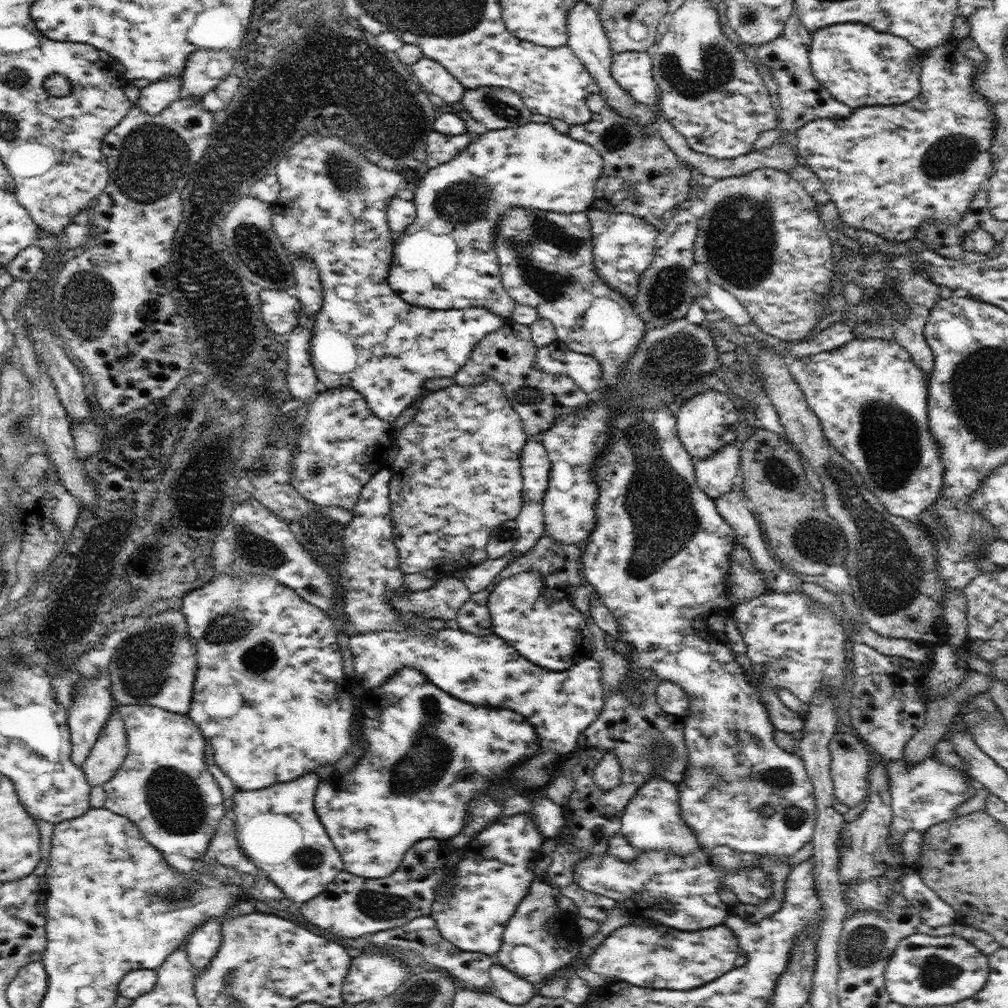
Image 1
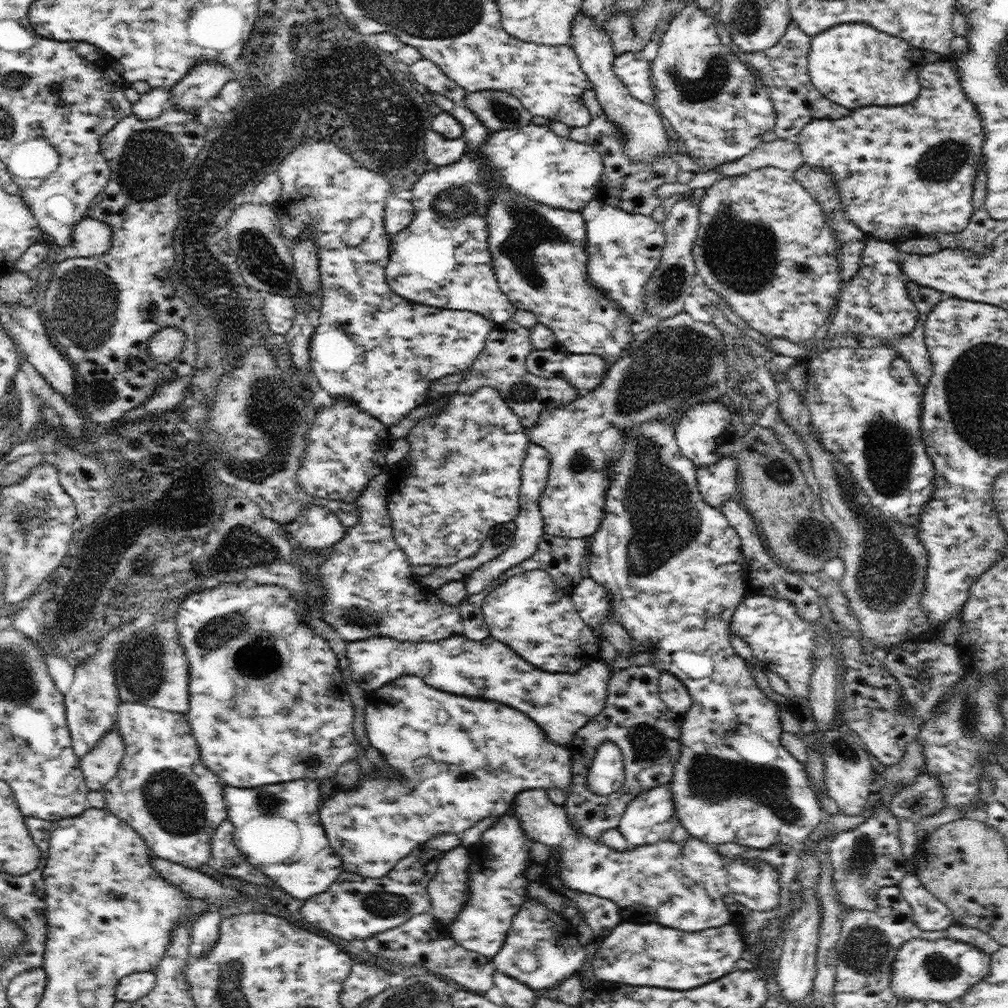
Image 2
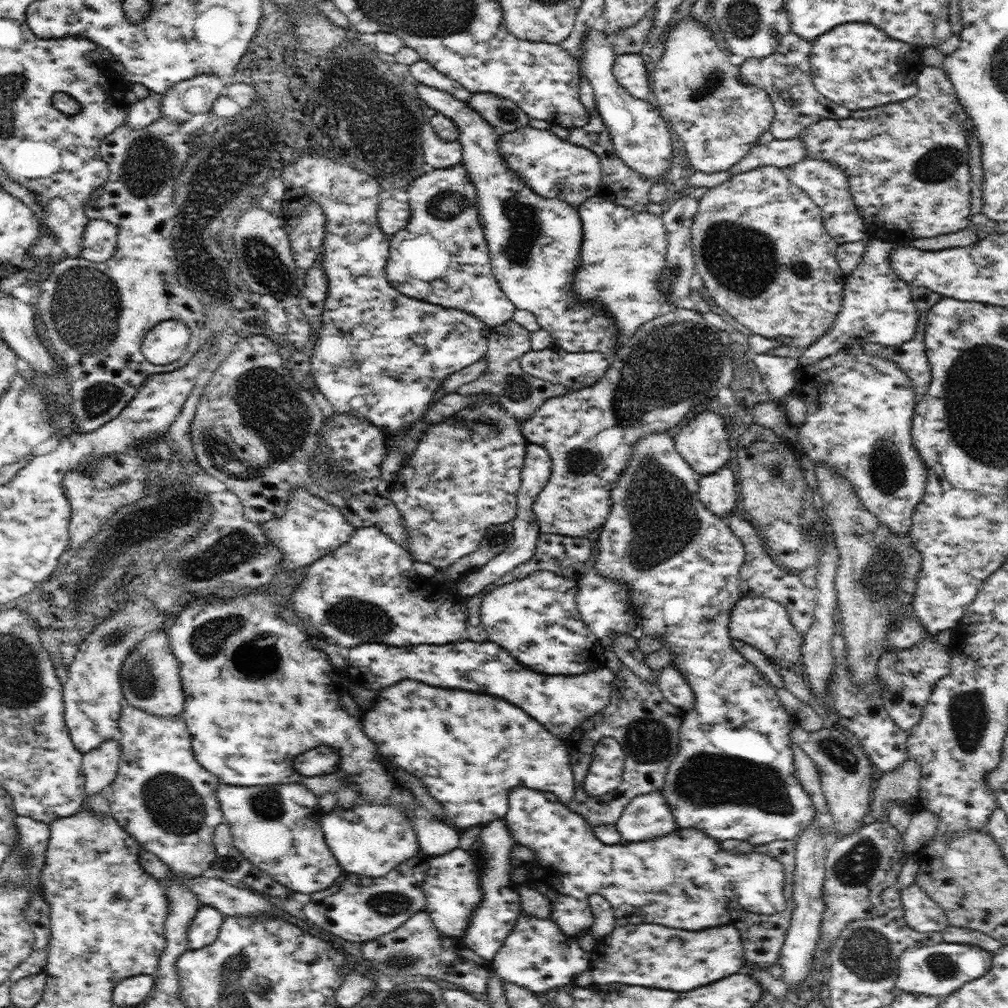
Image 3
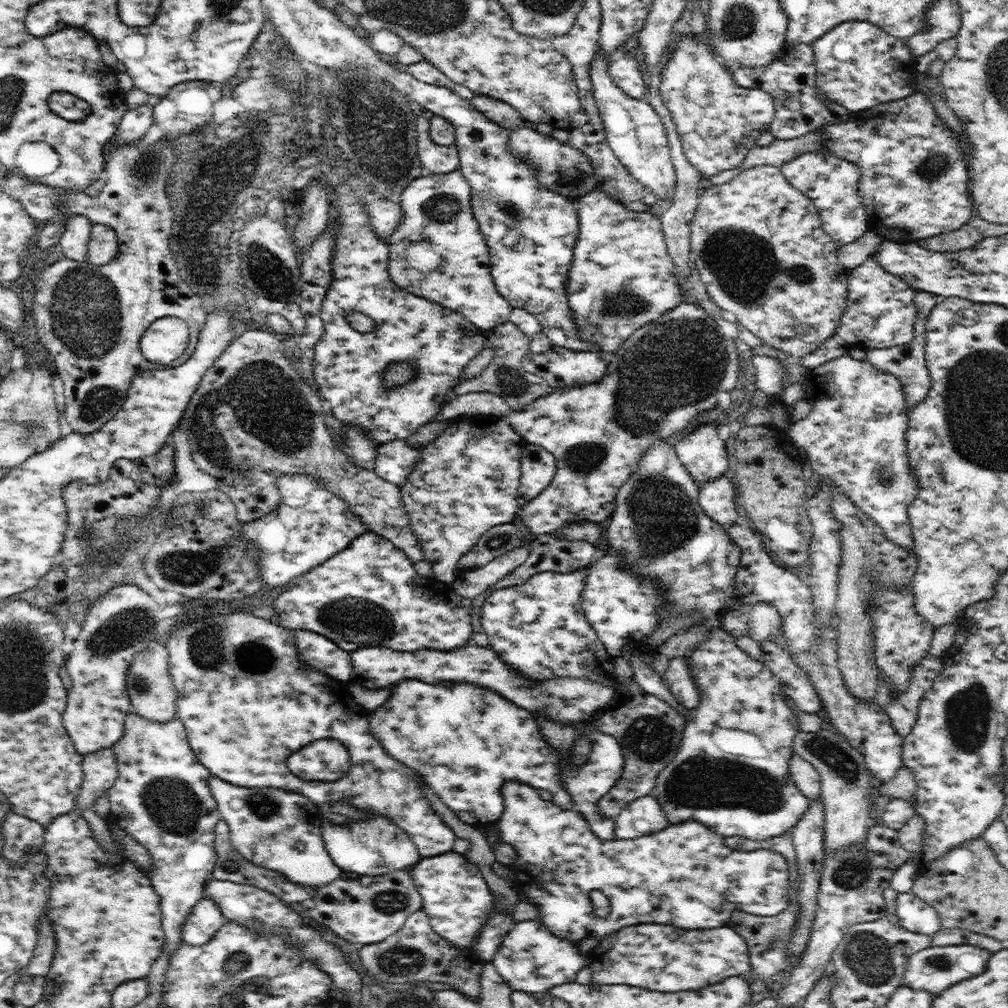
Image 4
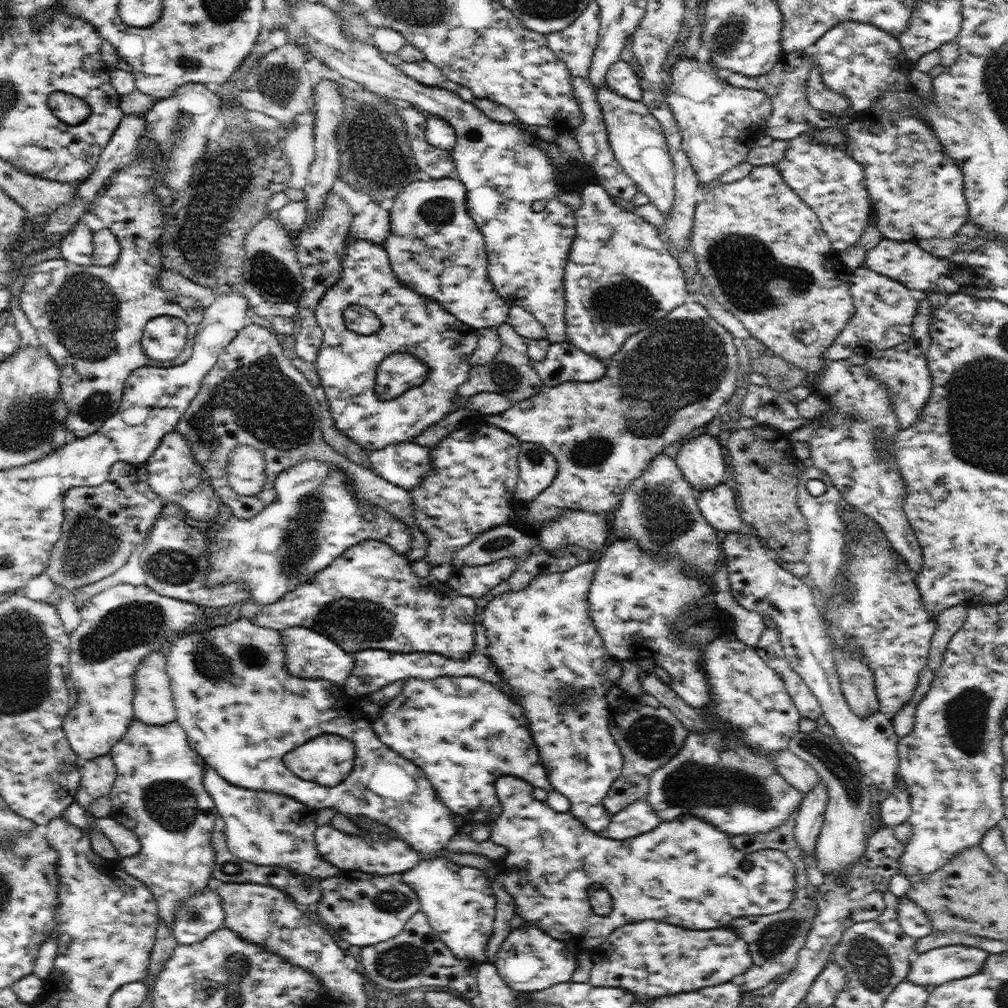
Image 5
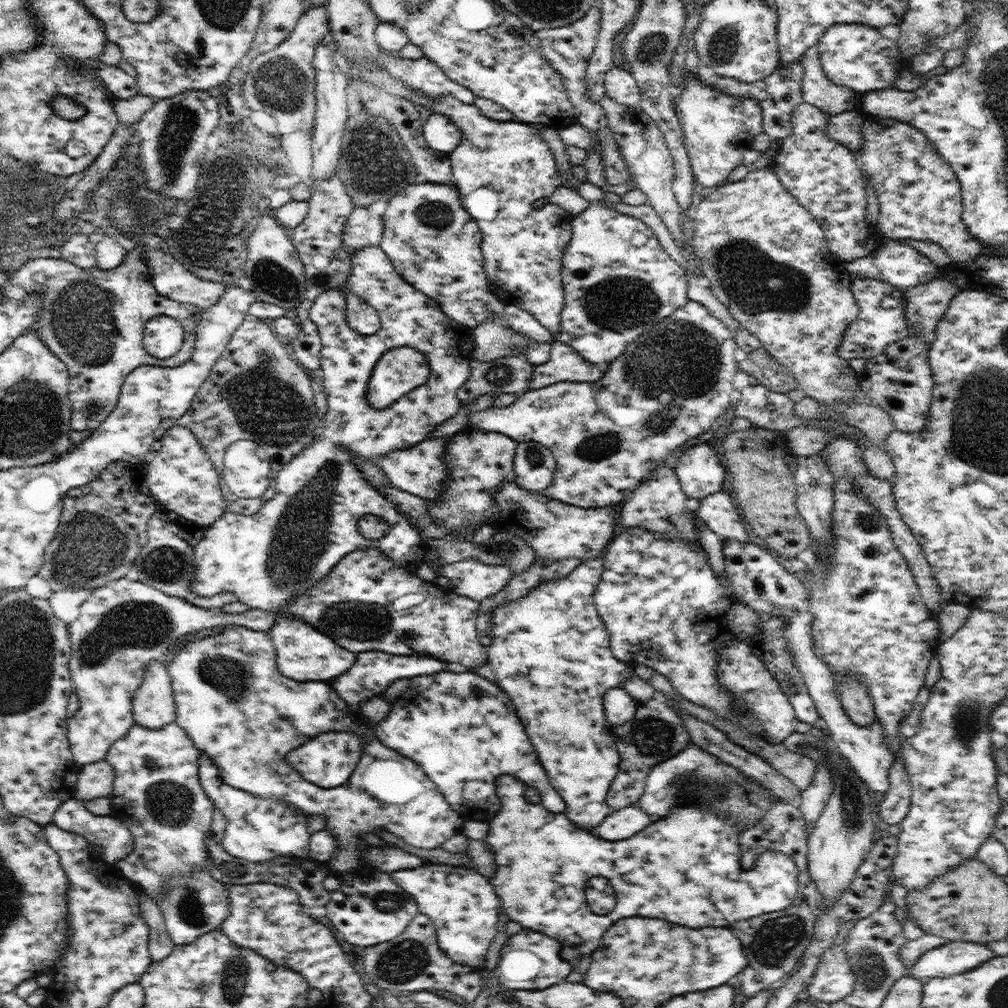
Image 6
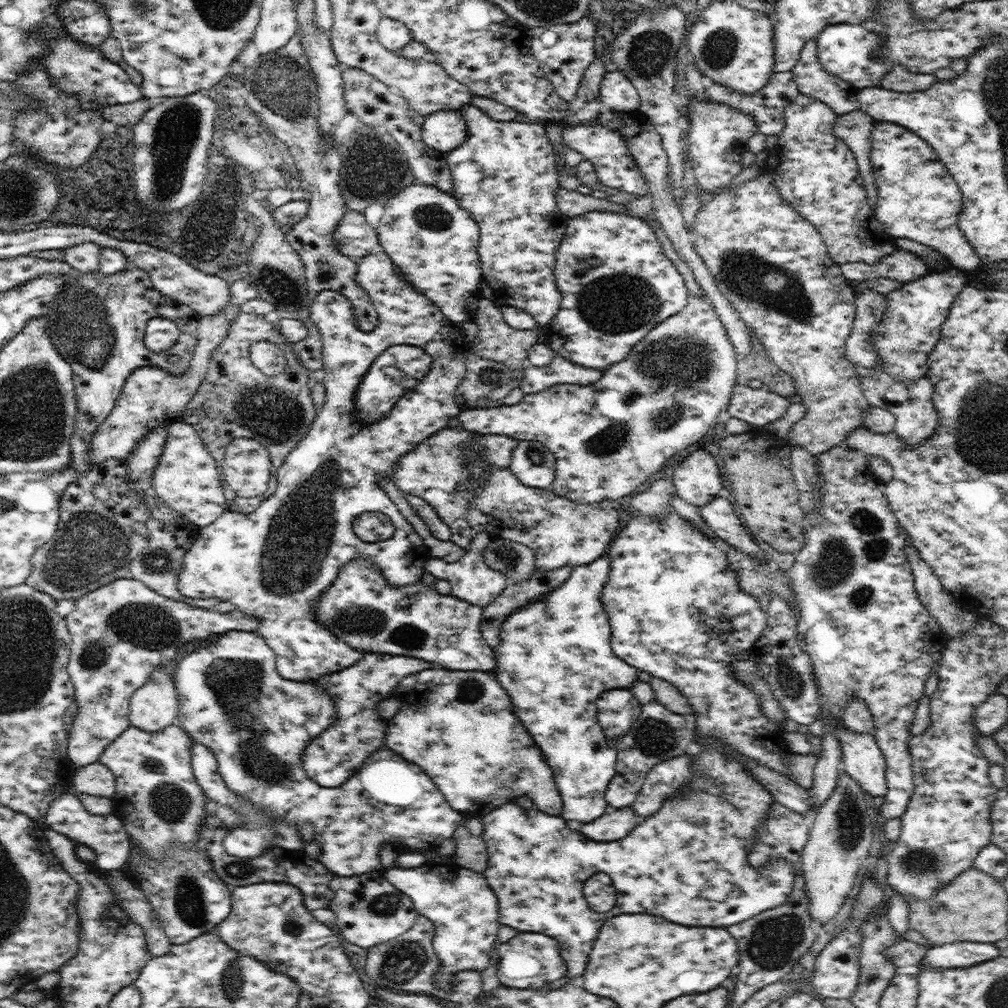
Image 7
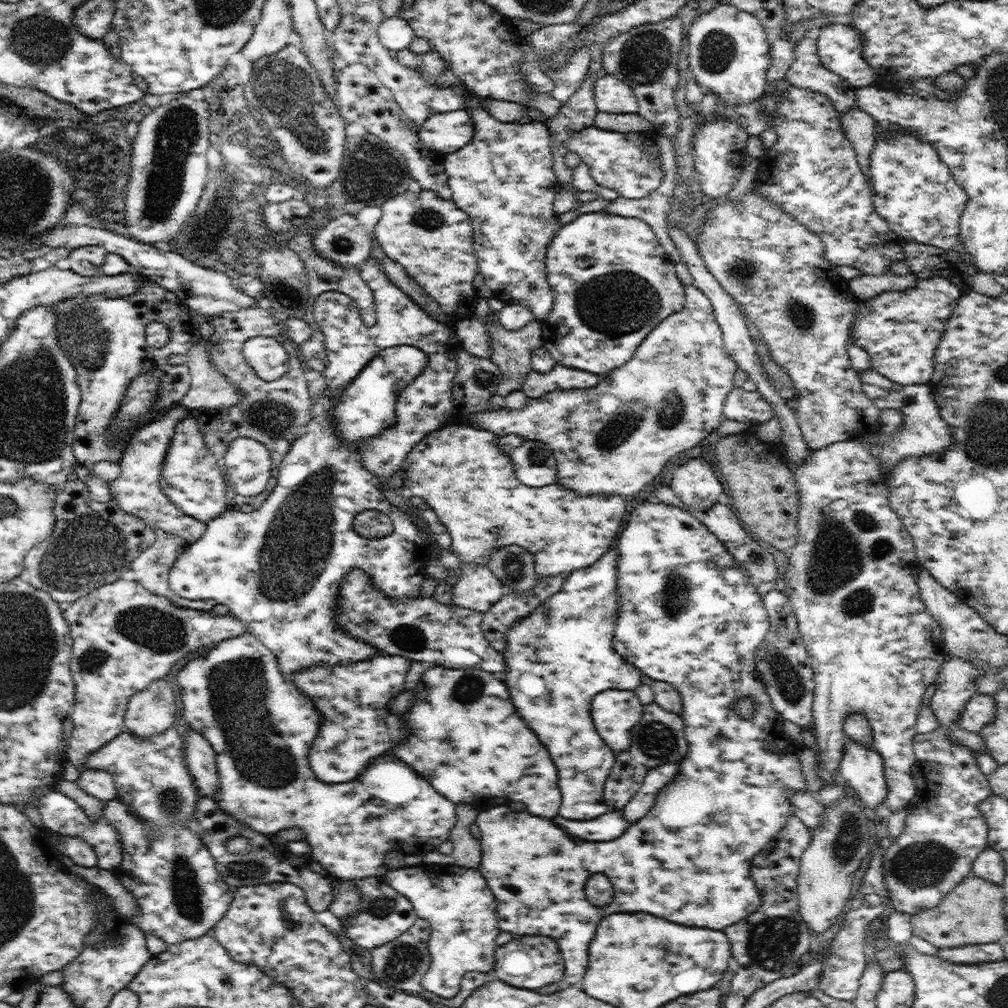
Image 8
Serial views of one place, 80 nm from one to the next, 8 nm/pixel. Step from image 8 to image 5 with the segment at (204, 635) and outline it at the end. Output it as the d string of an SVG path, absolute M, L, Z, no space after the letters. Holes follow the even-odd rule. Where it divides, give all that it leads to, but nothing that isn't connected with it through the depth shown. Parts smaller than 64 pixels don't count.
M363 540L343 552L329 567L318 571L313 579L299 584L276 602L264 605L251 620L258 626L277 631L293 626L311 628L353 654L378 649L400 653L428 652L452 660L468 660L476 648L473 623L476 599L456 592L448 582L436 580L431 574L425 578L418 577L411 572L411 563L409 557L394 551L387 542ZM119 584L108 588L86 602L80 611L80 624L69 635L70 645L70 672L72 685L78 693L78 700L66 714L63 729L72 747L72 750L82 759L82 762L108 754L111 748L126 734L128 727L133 723L133 694L134 680L138 664L150 653L160 652L165 640L175 641L185 628L203 621L204 611L196 603L170 598L157 593L148 585Z

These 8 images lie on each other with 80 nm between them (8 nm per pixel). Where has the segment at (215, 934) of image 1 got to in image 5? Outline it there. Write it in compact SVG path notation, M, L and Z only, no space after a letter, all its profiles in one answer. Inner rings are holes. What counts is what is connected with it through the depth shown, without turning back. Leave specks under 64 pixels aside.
M211 886L183 900L173 919L171 932L176 942L182 945L202 942L212 932L225 927L225 914L220 896Z

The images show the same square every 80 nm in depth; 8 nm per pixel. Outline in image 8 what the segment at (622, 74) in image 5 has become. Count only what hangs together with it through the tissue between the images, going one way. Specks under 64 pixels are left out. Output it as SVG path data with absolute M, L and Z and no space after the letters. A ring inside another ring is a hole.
M608 73L596 79L595 101L599 111L612 114L636 113L639 109L634 89Z

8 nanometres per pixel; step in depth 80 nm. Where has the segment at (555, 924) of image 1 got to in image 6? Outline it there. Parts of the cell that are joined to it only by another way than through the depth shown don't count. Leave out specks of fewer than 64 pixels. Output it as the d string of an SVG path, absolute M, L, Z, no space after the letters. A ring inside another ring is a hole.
M522 928L520 932L509 936L501 949L500 960L493 974L510 991L540 990L563 982L573 969L562 955L562 943L542 932Z

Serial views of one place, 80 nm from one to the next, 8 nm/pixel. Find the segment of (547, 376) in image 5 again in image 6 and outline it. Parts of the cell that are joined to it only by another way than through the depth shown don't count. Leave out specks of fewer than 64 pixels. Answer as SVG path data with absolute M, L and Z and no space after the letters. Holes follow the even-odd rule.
M554 340L548 360L535 366L535 377L529 390L564 381L595 383L604 373L604 368L588 363L580 353L563 342Z

